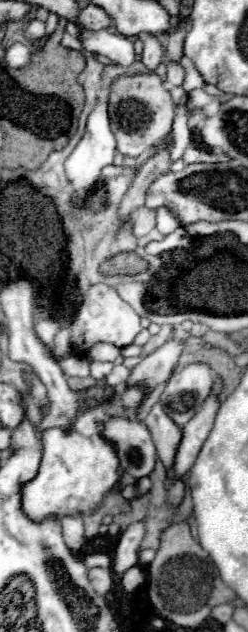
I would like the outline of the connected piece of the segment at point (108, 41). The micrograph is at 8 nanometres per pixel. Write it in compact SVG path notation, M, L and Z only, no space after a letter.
M102 29L102 31L82 31L78 35L78 41L82 43L82 47L86 51L104 55L112 63L118 63L118 65L124 65L124 67L134 63L134 45L124 35L114 35L106 29Z

